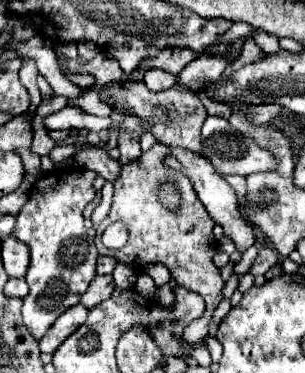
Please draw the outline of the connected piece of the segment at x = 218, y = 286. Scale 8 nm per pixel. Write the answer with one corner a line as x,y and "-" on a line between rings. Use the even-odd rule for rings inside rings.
156,142
150,150
142,152
138,160
134,160
132,164
126,164
122,168
122,174
114,180
116,190
114,190
112,210
110,210
108,218
98,226
94,244
100,252
100,256
114,256
118,262
130,264
136,270
144,270
146,264
164,264
172,272
172,276
176,278
178,284
184,284
186,288
192,288
194,292
204,296
206,314
200,320
196,320
196,324
190,324
184,330
184,340
192,344
192,342
204,340
204,336
208,334
208,322
222,300
224,280
220,276
220,270
212,264
212,256
218,250
218,244
212,234
212,228
216,222
208,216
208,212
204,212
204,206
196,198
196,192
190,184
190,178
186,178
184,174
180,174
176,170
166,168
166,164
164,164
166,154
168,154
168,146
-
166,180
172,180
182,194
182,204
176,212
166,210
156,200
156,188
160,182
166,182
-
116,220
128,224
130,236
128,236
128,242
120,250
108,250
102,244
100,236
102,236
104,228

